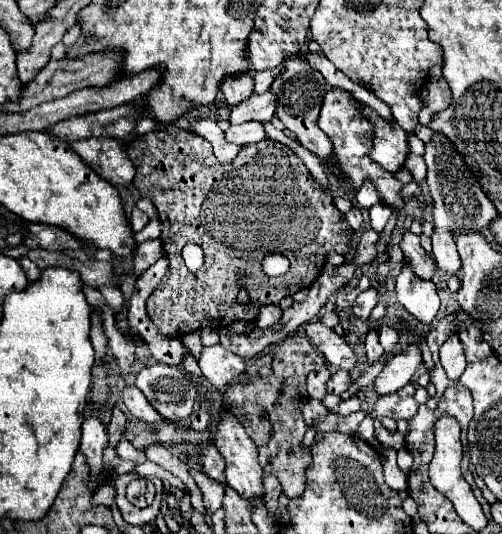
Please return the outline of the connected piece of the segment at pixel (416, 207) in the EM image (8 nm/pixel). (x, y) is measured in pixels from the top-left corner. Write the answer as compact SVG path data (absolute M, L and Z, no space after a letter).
M331 89L327 95L325 95L325 101L323 101L323 107L321 107L321 115L319 115L319 127L327 133L327 137L333 141L333 147L335 147L335 153L333 157L341 163L341 183L343 187L349 191L349 193L355 193L367 179L375 183L383 203L387 203L389 207L395 209L395 213L399 215L401 211L407 213L407 217L421 217L423 215L423 209L421 205L417 203L417 199L409 199L409 201L403 201L399 191L403 187L401 181L395 179L395 173L389 173L389 171L383 171L377 163L371 163L369 159L369 153L371 153L371 139L373 139L373 127L367 119L363 119L359 107L355 107L355 101L351 101L353 95L343 91L343 89Z

